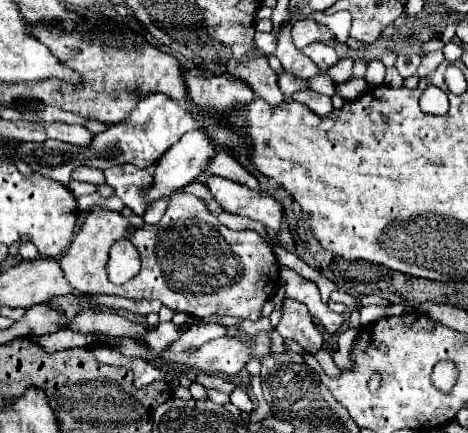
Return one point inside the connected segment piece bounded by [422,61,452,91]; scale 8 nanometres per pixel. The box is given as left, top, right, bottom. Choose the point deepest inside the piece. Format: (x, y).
(437, 78)

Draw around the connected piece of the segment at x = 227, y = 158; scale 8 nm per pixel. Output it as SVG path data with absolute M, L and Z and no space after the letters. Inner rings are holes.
M218 151L216 157L210 159L210 165L206 165L206 173L218 175L224 179L230 179L240 185L248 185L254 191L260 191L260 183L254 175L250 175L228 151Z

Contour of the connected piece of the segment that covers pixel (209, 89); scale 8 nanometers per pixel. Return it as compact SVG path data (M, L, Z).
M186 73L186 85L190 99L200 107L200 111L224 111L238 103L250 103L254 99L254 91L244 85L242 79L226 77L226 75L214 75L214 77L202 77L202 75L190 75Z

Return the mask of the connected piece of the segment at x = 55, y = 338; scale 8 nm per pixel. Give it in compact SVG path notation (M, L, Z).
M62 329L62 331L50 333L50 335L30 335L30 339L34 343L42 345L46 353L72 349L72 347L86 347L86 345L90 347L90 345L94 345L94 341L98 341L94 335L82 335L72 329Z

